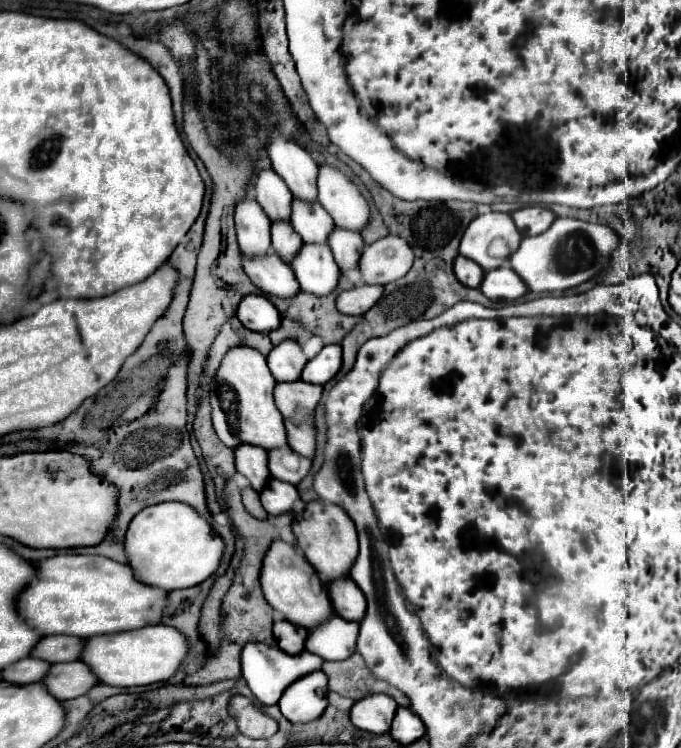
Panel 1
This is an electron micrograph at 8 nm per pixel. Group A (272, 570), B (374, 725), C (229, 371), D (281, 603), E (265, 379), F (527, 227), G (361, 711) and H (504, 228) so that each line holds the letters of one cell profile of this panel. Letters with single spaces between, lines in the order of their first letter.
A D
B G
C E
F
H

